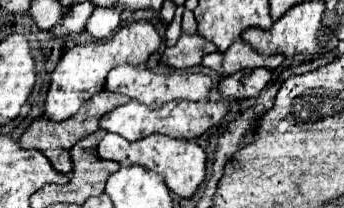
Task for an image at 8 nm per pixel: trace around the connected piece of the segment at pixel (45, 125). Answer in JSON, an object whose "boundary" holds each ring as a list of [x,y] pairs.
{"boundary":[[[101,90],[101,92],[97,92],[89,102],[85,102],[83,108],[81,108],[75,116],[71,116],[71,118],[67,118],[67,120],[63,120],[63,122],[53,122],[53,120],[45,118],[45,116],[35,118],[35,120],[31,122],[31,126],[23,132],[23,136],[19,138],[19,142],[23,144],[23,148],[37,148],[37,150],[41,150],[41,152],[49,158],[49,162],[53,164],[55,170],[59,170],[59,172],[63,172],[63,174],[69,174],[71,168],[73,168],[71,154],[69,154],[71,148],[73,148],[73,144],[75,144],[77,140],[81,140],[83,136],[99,130],[99,120],[101,120],[107,112],[111,112],[113,108],[117,108],[117,106],[129,102],[129,100],[131,100],[131,98],[125,96],[125,94]]]}

